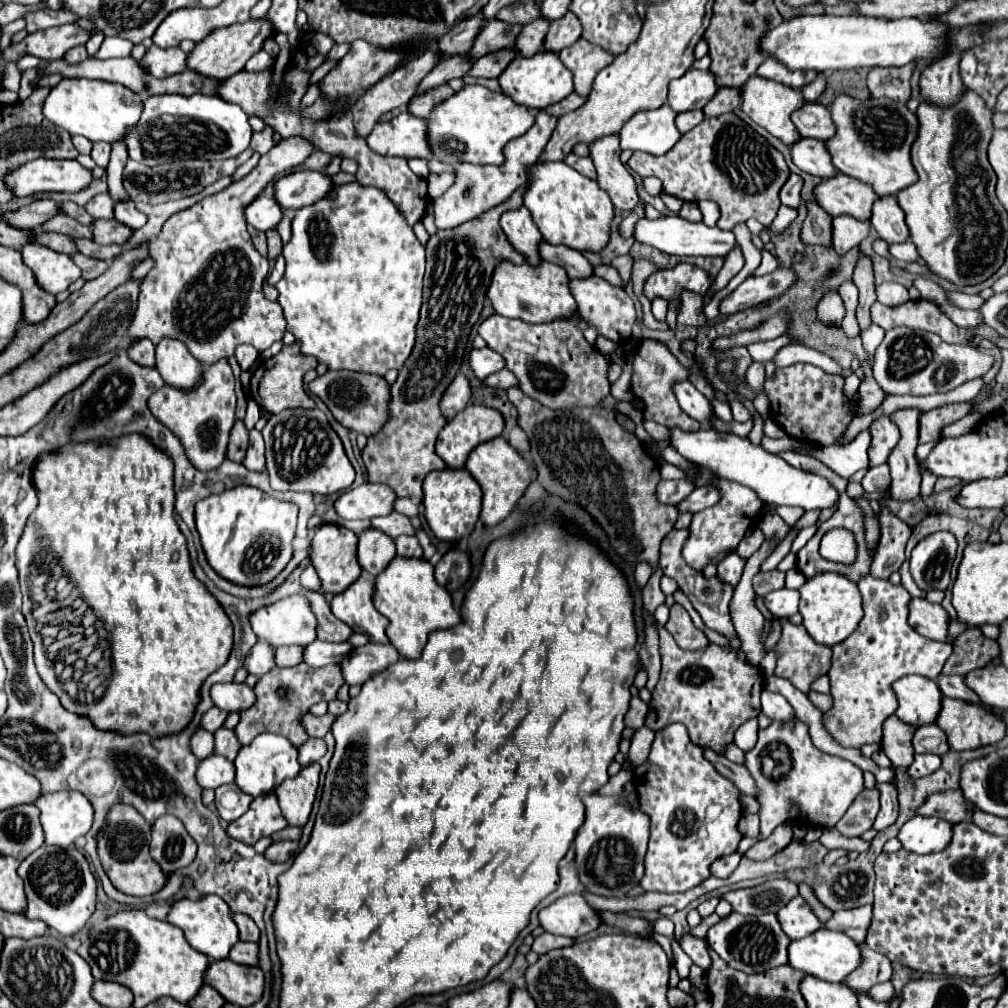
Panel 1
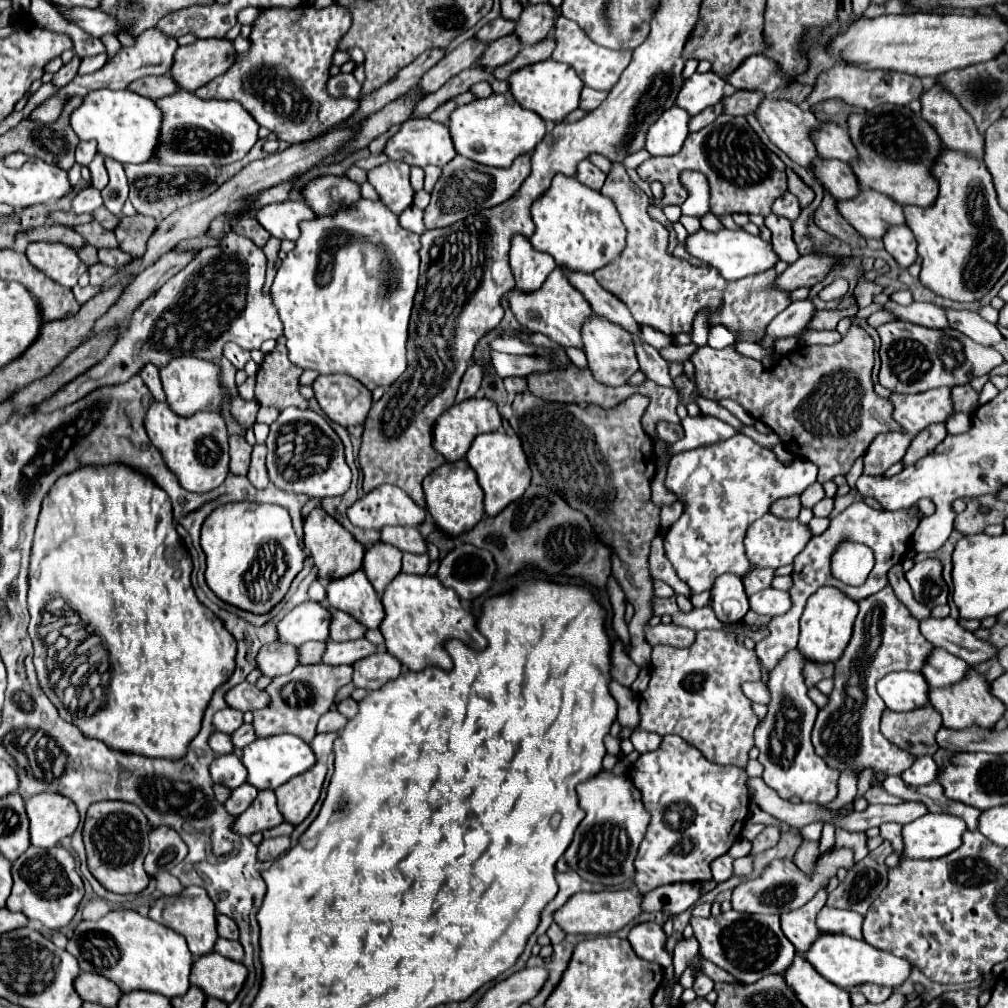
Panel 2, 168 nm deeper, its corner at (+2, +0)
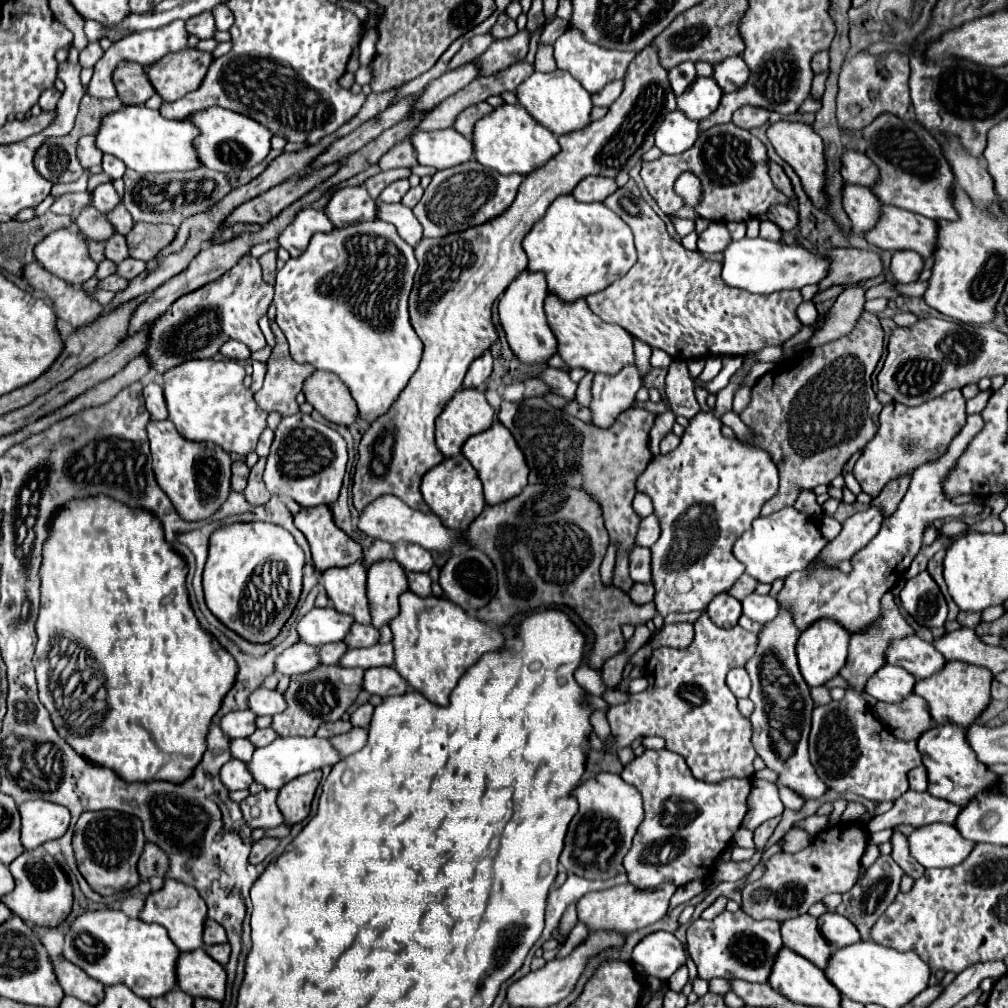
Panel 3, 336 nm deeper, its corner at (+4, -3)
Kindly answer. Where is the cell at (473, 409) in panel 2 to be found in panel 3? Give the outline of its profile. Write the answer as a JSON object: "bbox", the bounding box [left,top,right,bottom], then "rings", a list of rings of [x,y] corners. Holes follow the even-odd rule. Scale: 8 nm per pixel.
{"bbox":[436,388,494,458],"rings":[[[462,388],[444,406],[436,422],[436,446],[448,458],[462,450],[462,444],[482,430],[488,430],[494,420],[494,408],[488,404],[484,392],[476,388]]]}

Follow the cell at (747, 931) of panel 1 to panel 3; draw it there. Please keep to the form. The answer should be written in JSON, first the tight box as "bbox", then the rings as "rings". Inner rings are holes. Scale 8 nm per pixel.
{"bbox":[686,910,782,982],"rings":[[[742,910],[722,912],[714,920],[694,920],[688,928],[686,948],[698,966],[698,976],[704,980],[738,978],[746,982],[768,982],[772,962],[782,948],[780,924],[776,920],[754,920]]]}

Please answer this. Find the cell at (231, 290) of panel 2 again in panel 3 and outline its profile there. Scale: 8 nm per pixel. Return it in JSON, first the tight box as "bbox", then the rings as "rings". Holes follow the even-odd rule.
{"bbox":[146,256,274,372],"rings":[[[244,256],[240,260],[240,264],[236,264],[232,270],[228,270],[224,276],[220,276],[218,280],[214,280],[212,284],[196,290],[196,292],[190,292],[182,298],[178,298],[168,312],[164,312],[154,324],[152,324],[152,330],[150,330],[150,344],[146,348],[146,356],[150,358],[150,366],[156,368],[158,372],[166,372],[186,360],[194,360],[194,358],[212,358],[218,348],[226,342],[226,340],[240,340],[244,342],[252,352],[260,350],[266,346],[266,340],[264,340],[264,334],[258,326],[258,320],[262,314],[268,312],[268,306],[272,302],[272,296],[274,296],[274,288],[268,286],[264,280],[262,280],[262,270],[260,270],[260,264],[256,258],[252,256]]]}

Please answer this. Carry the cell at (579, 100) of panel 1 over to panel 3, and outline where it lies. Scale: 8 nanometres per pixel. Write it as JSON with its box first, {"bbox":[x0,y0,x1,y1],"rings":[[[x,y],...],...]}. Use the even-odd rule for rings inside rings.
{"bbox":[592,80,624,106],"rings":[[[614,80],[614,82],[610,82],[606,88],[602,88],[600,92],[592,94],[592,102],[594,102],[594,106],[610,106],[610,104],[620,96],[622,86],[624,86],[622,80]]]}

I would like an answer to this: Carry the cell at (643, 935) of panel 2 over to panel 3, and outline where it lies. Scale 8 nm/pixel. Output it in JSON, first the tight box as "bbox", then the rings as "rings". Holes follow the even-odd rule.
{"bbox":[632,932,686,980],"rings":[[[654,932],[638,942],[632,960],[642,964],[650,976],[668,980],[686,964],[686,950],[670,932]]]}

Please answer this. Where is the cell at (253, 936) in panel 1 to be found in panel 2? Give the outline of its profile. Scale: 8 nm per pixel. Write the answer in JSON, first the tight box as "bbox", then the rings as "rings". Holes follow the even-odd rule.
{"bbox":[218,915,240,941],"rings":[[[218,915],[218,935],[224,937],[224,939],[238,941],[240,939],[240,929],[238,929],[238,925],[234,925],[234,921],[230,917]]]}

